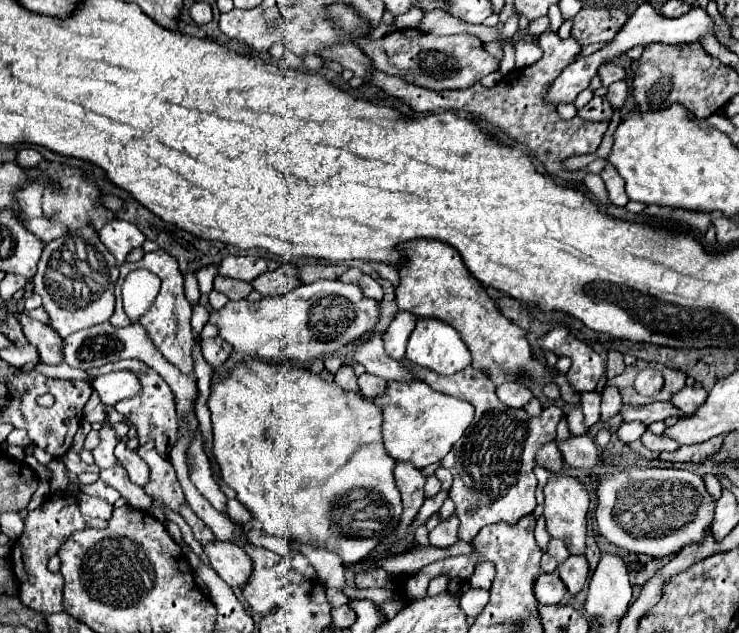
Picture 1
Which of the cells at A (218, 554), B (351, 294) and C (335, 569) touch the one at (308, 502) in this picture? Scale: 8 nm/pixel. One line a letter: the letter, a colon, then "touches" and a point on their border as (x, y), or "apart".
A: apart
B: touches (273, 363)
C: touches (323, 550)

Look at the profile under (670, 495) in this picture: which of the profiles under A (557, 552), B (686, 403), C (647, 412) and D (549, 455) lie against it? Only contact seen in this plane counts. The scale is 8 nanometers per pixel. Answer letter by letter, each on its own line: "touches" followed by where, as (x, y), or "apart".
A: apart
B: apart
C: apart
D: touches (562, 457)

